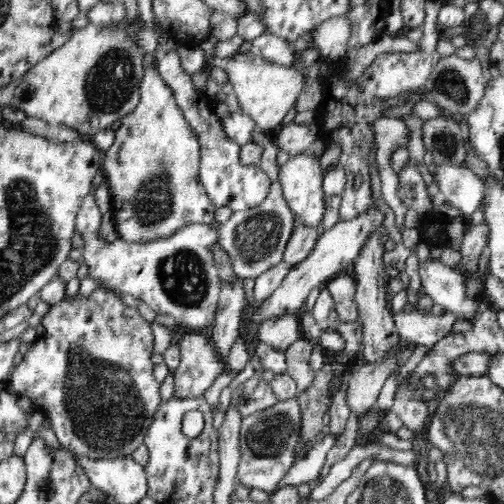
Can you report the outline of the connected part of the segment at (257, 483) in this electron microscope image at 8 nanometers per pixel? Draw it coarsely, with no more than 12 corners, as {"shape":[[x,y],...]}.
{"shape":[[294,397],[243,417],[242,485],[269,494],[297,461]]}

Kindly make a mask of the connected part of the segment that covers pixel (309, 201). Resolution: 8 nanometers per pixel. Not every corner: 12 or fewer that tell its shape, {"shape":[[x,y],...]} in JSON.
{"shape":[[307,149],[279,168],[288,207],[319,228],[326,202],[320,163]]}

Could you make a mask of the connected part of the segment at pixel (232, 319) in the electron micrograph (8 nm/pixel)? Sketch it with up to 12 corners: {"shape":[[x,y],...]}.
{"shape":[[241,281],[222,283],[212,343],[224,362],[248,301]]}

